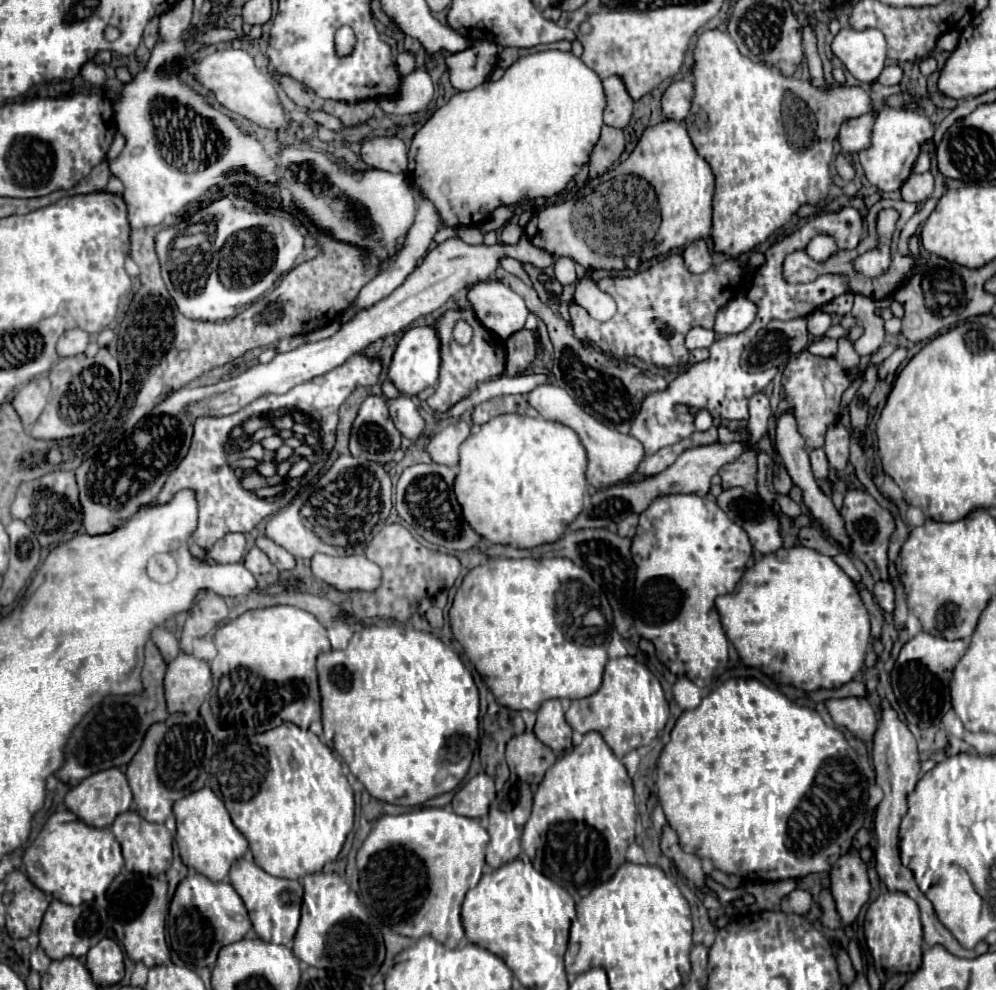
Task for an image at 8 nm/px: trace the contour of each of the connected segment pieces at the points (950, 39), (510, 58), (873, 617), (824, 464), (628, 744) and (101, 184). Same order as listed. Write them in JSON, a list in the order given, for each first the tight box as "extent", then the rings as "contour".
[{"extent":[936,30,958,52],"contour":[[[950,30],[950,32],[946,32],[944,36],[940,36],[938,38],[938,42],[936,42],[936,46],[940,48],[940,50],[946,50],[946,52],[952,52],[954,48],[956,48],[956,42],[958,42],[958,30]]]},{"extent":[498,48,534,68],"contour":[[[504,48],[502,54],[500,54],[500,62],[498,66],[500,68],[508,68],[510,64],[514,64],[518,58],[526,56],[526,54],[532,54],[534,48]]]},{"extent":[862,590,884,638],"contour":[[[862,590],[862,600],[868,608],[868,614],[870,614],[870,622],[872,622],[872,638],[880,638],[882,636],[882,626],[884,626],[884,616],[882,616],[882,610],[874,604],[872,596],[868,590]]]},{"extent":[810,448,828,478],"contour":[[[816,448],[810,452],[810,466],[812,466],[812,474],[814,478],[826,478],[828,476],[828,460],[826,460],[826,454],[822,448]]]},{"extent":[566,656,670,758],"contour":[[[626,656],[608,660],[600,690],[588,698],[572,700],[566,712],[566,722],[580,734],[592,730],[600,732],[612,752],[618,758],[624,758],[630,750],[650,744],[666,726],[668,714],[670,706],[656,676],[644,664],[638,664],[632,656]]]},{"extent":[74,160,110,194],"contour":[[[104,160],[96,168],[92,168],[92,172],[88,174],[88,178],[84,178],[80,186],[74,188],[74,194],[78,194],[78,192],[80,194],[84,194],[84,192],[102,192],[102,190],[106,190],[108,178],[110,178],[110,170],[108,170],[108,164]]]}]

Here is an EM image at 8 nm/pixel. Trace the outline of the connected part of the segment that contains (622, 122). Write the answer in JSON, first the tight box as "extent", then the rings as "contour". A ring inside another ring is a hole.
{"extent":[604,76,634,128],"contour":[[[620,76],[606,78],[604,90],[606,90],[606,98],[608,98],[608,106],[604,110],[604,122],[614,128],[626,128],[632,118],[634,100],[630,98],[622,78]]]}

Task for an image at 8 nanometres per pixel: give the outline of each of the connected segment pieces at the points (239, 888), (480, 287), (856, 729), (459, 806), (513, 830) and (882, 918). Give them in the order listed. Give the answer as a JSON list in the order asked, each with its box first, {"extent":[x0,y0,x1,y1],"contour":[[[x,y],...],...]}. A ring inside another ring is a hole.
[{"extent":[230,854,302,946],"contour":[[[248,854],[248,856],[238,858],[232,864],[230,884],[242,898],[242,902],[250,914],[252,926],[262,940],[266,940],[270,944],[284,944],[284,946],[292,942],[298,922],[300,922],[300,906],[302,906],[302,884],[298,880],[270,876]]]},{"extent":[466,282,528,340],"contour":[[[476,282],[468,286],[466,298],[472,304],[472,310],[482,322],[482,326],[494,332],[498,338],[506,340],[516,330],[524,328],[524,322],[528,318],[526,304],[502,282]]]},{"extent":[826,698,878,742],"contour":[[[832,698],[826,702],[826,708],[834,722],[852,732],[860,742],[872,742],[878,728],[878,718],[866,698]]]},{"extent":[452,772,496,818],"contour":[[[480,772],[474,778],[470,778],[452,798],[452,808],[460,816],[468,818],[482,818],[488,814],[490,802],[494,800],[496,790],[494,790],[494,780]]]},{"extent":[486,812,522,868],"contour":[[[490,812],[488,834],[490,842],[486,846],[486,864],[492,868],[500,868],[502,864],[512,862],[522,852],[520,830],[508,814]]]},{"extent":[864,892,922,974],"contour":[[[888,892],[868,906],[864,936],[874,964],[892,972],[912,974],[922,962],[922,924],[918,904],[904,892]]]}]

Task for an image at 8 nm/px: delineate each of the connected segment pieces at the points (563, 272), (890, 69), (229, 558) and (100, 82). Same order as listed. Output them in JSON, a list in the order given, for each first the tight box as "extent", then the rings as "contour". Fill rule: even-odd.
[{"extent":[556,258,576,282],"contour":[[[558,258],[556,260],[556,278],[570,278],[572,282],[576,282],[574,260],[570,260],[570,258]]]},{"extent":[878,64,902,86],"contour":[[[890,64],[882,70],[878,82],[884,84],[884,86],[892,86],[892,84],[898,84],[902,80],[902,68],[898,64]]]},{"extent":[208,534,246,564],"contour":[[[226,534],[212,546],[208,556],[218,564],[240,562],[244,558],[244,550],[246,550],[244,534]]]},{"extent":[84,62,106,88],"contour":[[[88,62],[88,64],[84,66],[84,74],[86,74],[86,78],[90,80],[90,84],[96,84],[96,86],[102,86],[102,88],[104,88],[106,74],[104,74],[102,68],[98,68],[94,62]]]}]

